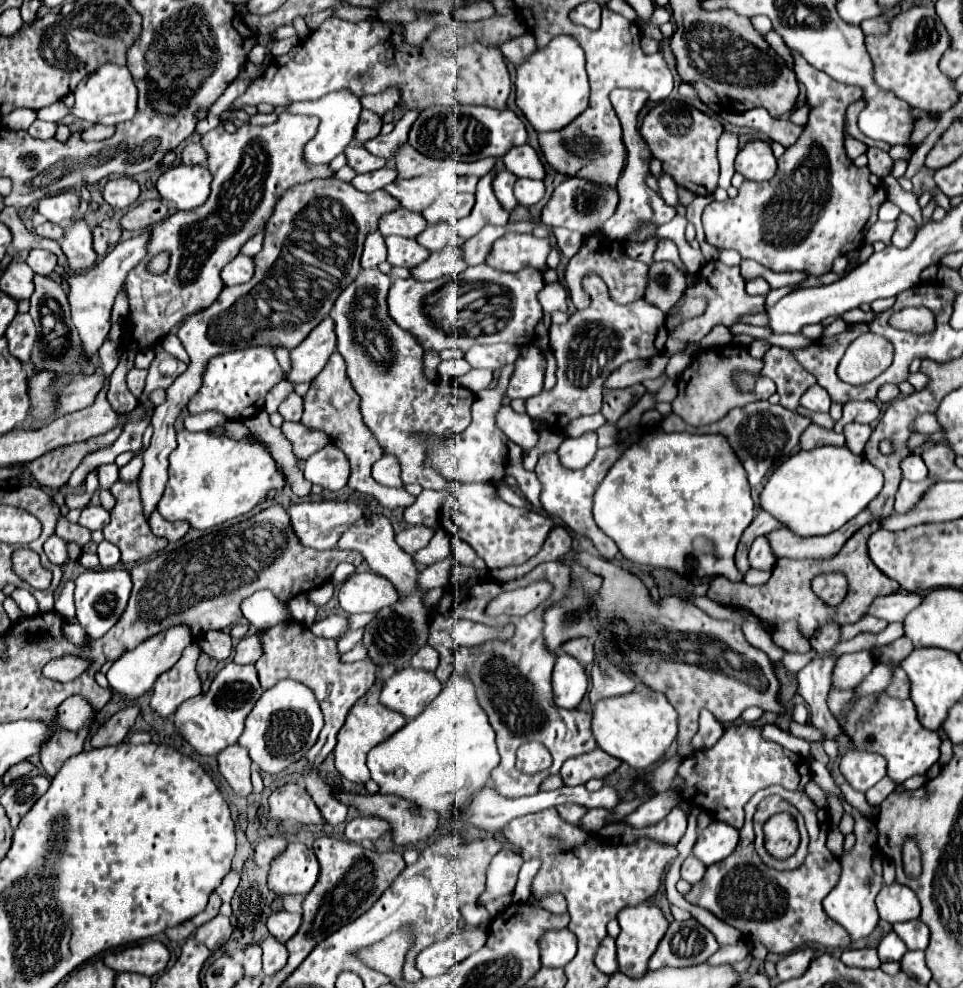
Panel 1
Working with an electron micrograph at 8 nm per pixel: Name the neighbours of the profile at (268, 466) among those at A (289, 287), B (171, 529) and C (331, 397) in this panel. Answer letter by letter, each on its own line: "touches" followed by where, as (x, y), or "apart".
A: touches (167, 469)
B: touches (172, 521)
C: apart

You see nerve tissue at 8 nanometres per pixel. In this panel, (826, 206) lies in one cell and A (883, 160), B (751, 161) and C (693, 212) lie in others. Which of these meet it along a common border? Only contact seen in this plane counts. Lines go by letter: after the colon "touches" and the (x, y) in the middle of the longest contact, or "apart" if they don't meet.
A: touches (873, 173)
B: touches (766, 180)
C: touches (702, 224)

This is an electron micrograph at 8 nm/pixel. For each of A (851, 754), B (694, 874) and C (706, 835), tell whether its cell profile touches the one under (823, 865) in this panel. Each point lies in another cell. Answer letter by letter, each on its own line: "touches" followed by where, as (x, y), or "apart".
A: apart
B: touches (702, 877)
C: touches (731, 853)

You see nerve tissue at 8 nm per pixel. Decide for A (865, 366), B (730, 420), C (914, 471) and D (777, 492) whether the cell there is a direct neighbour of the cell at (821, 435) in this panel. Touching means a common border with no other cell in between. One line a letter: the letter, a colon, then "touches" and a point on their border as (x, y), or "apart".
A: apart
B: touches (802, 433)
C: apart
D: touches (822, 446)

